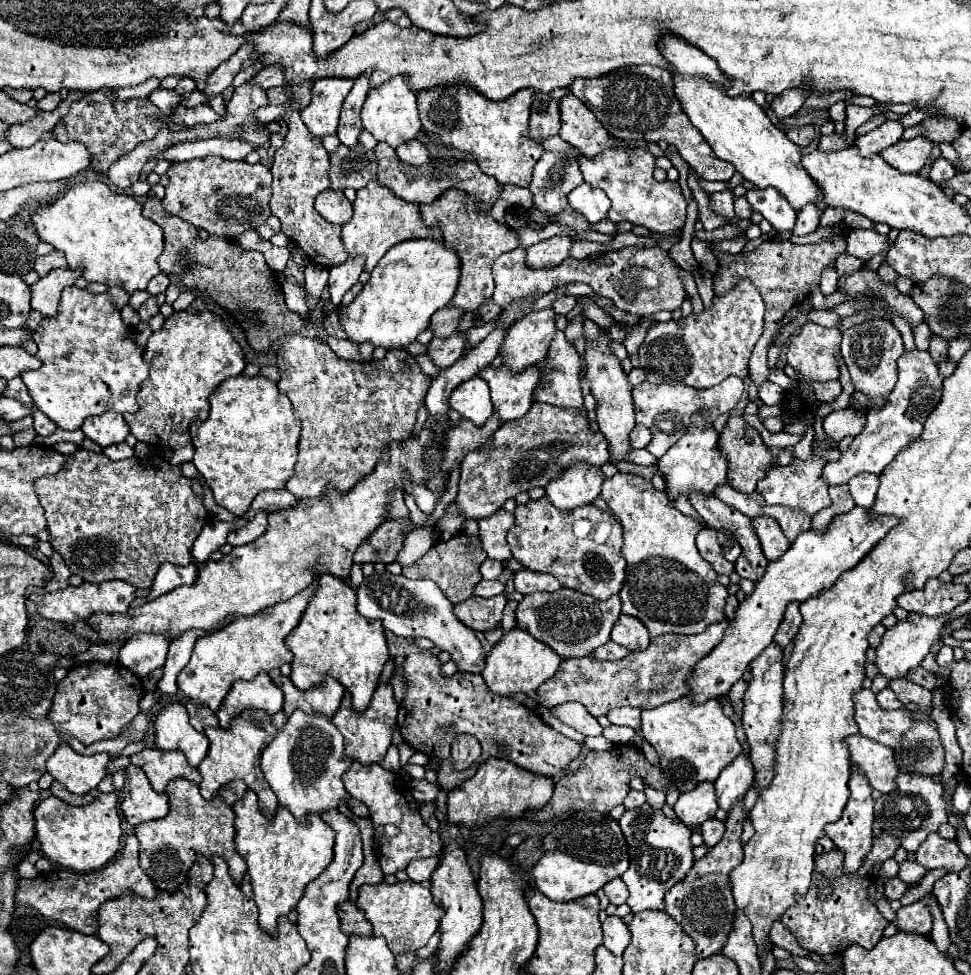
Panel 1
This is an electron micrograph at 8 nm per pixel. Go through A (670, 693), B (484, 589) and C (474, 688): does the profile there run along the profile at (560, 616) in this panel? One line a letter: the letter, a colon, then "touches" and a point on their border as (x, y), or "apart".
A: touches (576, 657)
B: apart
C: apart

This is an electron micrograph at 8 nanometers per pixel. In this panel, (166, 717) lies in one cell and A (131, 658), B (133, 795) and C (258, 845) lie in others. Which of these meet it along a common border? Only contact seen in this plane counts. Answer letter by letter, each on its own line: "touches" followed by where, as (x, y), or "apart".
A: apart
B: apart
C: apart

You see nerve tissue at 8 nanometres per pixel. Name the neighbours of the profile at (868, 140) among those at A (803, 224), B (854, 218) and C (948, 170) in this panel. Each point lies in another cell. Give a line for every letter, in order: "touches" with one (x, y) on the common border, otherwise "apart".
A: apart
B: apart
C: apart

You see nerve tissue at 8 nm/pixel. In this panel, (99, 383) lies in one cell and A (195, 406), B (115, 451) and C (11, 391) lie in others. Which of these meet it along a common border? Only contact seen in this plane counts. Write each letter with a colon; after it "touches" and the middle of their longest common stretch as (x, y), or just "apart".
A: touches (144, 379)
B: apart
C: touches (28, 391)

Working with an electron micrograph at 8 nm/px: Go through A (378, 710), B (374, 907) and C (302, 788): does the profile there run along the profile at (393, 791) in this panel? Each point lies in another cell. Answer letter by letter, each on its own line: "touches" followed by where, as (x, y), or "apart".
A: touches (364, 763)
B: touches (389, 882)
C: touches (342, 779)

